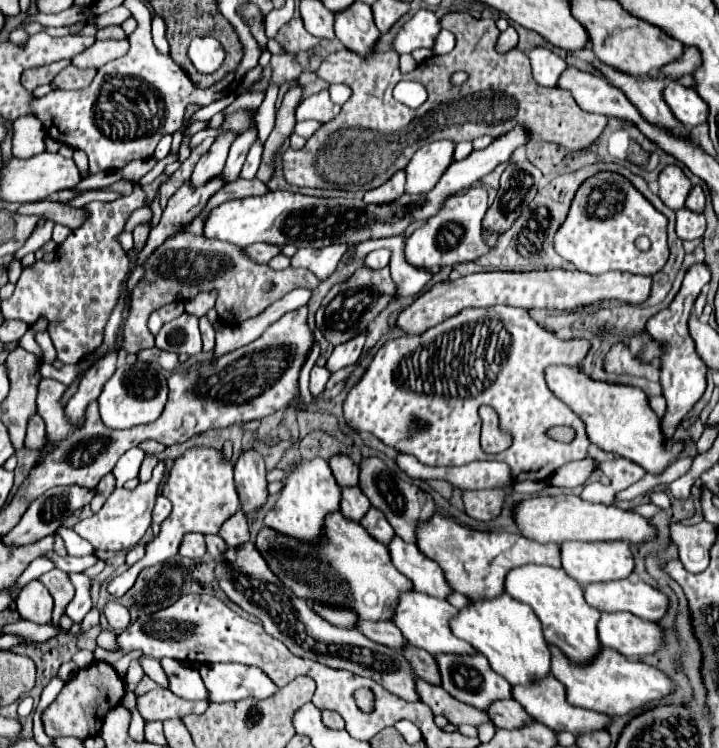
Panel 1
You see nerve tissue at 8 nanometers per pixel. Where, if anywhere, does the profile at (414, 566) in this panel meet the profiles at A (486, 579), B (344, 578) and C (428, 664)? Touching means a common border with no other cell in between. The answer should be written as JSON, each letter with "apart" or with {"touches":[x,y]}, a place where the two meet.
{"A":{"touches":[437,564]},"B":{"touches":[396,568]},"C":"apart"}

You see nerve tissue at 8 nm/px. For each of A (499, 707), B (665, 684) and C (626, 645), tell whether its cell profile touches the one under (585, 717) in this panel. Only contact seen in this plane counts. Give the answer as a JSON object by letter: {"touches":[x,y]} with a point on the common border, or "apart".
{"A":{"touches":[522,707]},"B":{"touches":[572,704]},"C":"apart"}

